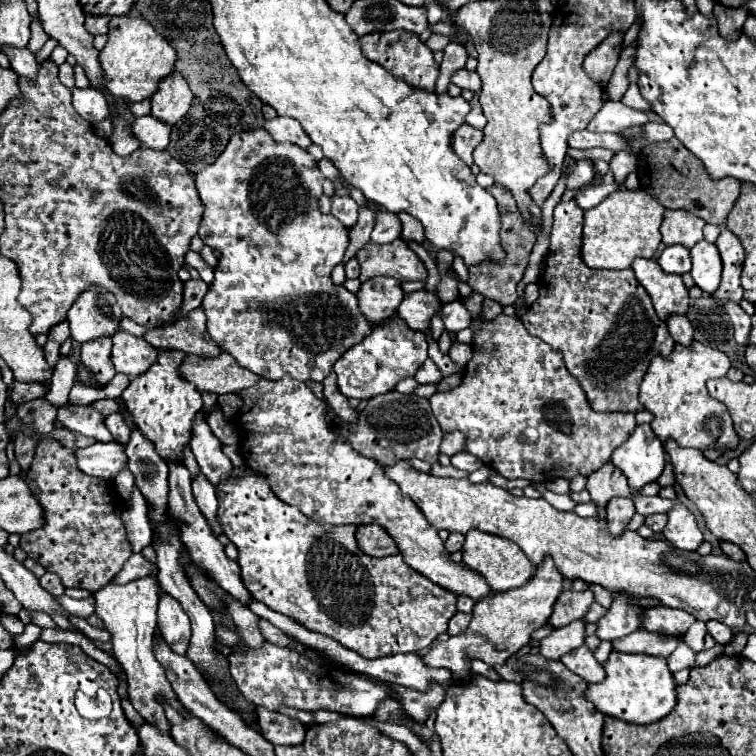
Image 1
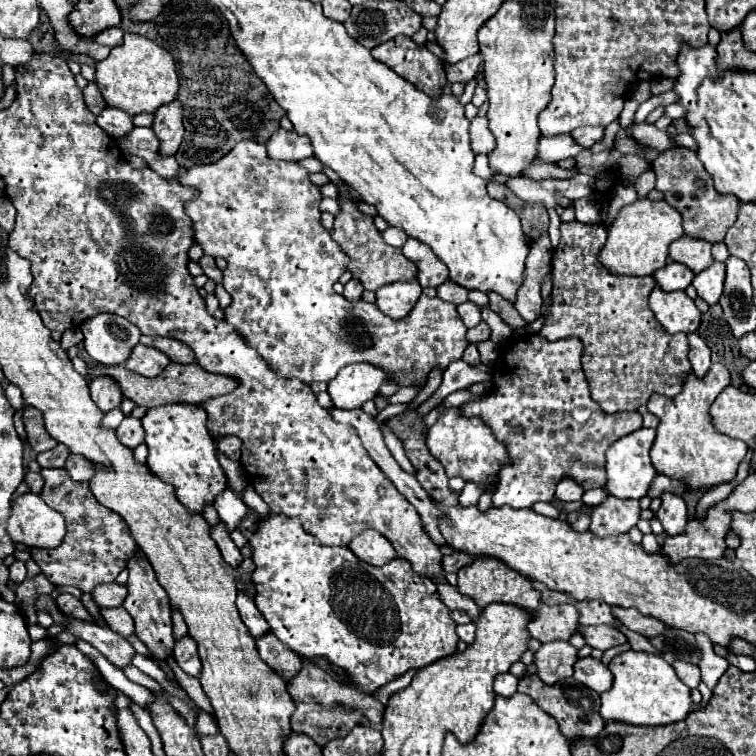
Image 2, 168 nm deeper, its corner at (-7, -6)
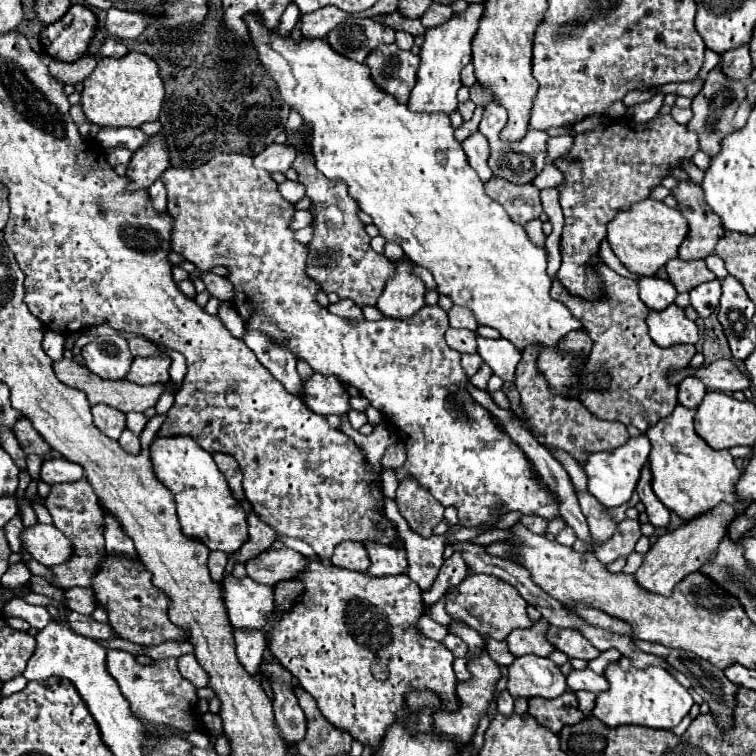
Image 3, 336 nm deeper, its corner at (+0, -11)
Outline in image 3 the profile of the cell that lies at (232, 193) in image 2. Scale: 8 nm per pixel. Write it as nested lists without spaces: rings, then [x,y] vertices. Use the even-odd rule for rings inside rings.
[[[222,153],[196,169],[168,167],[160,179],[168,191],[168,213],[174,217],[172,249],[198,269],[212,269],[216,265],[228,269],[226,279],[234,287],[234,307],[246,331],[264,333],[272,343],[286,347],[320,375],[342,377],[344,383],[360,389],[372,407],[384,413],[386,422],[398,429],[408,451],[404,467],[396,469],[398,481],[414,475],[444,507],[456,505],[462,527],[496,523],[498,515],[506,511],[540,515],[544,519],[560,517],[558,501],[540,483],[524,451],[494,423],[488,409],[478,405],[466,391],[468,377],[460,365],[460,353],[450,349],[444,339],[450,327],[446,311],[438,305],[424,305],[416,315],[402,321],[386,317],[368,321],[362,317],[358,323],[332,315],[316,301],[322,287],[306,275],[308,247],[294,239],[294,229],[290,227],[296,205],[278,193],[278,183],[268,171],[254,167],[250,155]]]

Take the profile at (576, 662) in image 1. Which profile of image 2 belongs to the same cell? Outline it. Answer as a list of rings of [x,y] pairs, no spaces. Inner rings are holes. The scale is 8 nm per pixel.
[[[591,656],[581,658],[581,660],[575,662],[573,678],[577,682],[581,682],[583,686],[599,692],[599,694],[609,690],[611,684],[613,684],[613,674],[609,672],[609,668],[601,660],[595,660]]]

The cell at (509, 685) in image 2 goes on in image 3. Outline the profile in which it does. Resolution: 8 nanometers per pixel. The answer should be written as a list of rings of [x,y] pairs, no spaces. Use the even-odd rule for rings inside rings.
[[[504,689],[498,697],[496,697],[496,707],[502,715],[510,715],[514,711],[514,697]]]

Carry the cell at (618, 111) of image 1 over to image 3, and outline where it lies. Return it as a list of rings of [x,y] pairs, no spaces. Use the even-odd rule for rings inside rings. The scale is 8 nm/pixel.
[[[564,135],[564,137],[552,137],[548,141],[548,159],[556,161],[560,157],[564,157],[566,153],[570,153],[570,147],[574,145],[574,137]]]

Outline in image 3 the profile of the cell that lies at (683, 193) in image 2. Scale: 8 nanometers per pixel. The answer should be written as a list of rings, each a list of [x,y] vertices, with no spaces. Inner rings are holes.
[[[692,179],[680,181],[672,189],[672,195],[678,201],[678,211],[682,211],[690,225],[686,239],[678,249],[678,257],[686,261],[708,257],[714,251],[718,239],[724,237],[722,221],[718,215],[714,215],[714,211],[710,211],[710,207],[706,207],[702,187]]]

